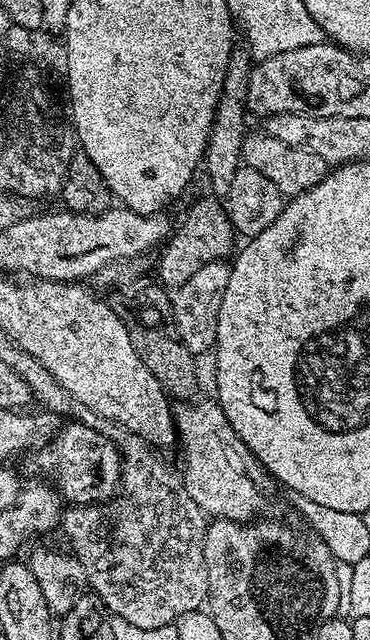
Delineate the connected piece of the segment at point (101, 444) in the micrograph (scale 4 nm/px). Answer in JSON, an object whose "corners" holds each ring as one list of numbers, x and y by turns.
{"corners":[[70,420,67,423,67,426,66,423,59,425,57,434,45,446,37,447,29,455,38,473,35,475,49,480,67,503,96,506,100,502,107,502,118,492,118,481,122,478,122,457,118,455,114,443,100,432,88,428,83,422]]}

